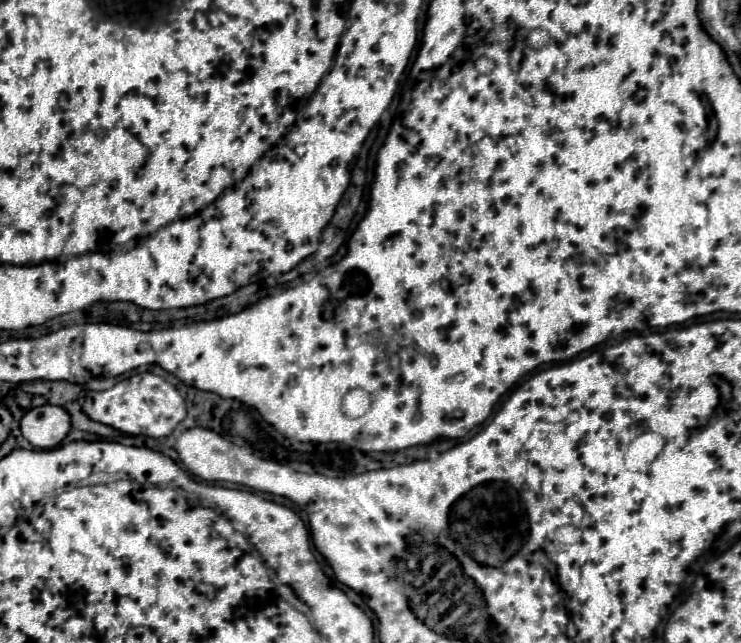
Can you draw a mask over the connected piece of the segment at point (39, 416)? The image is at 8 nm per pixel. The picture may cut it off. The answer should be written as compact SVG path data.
M39 406L29 410L21 420L23 438L35 448L55 448L69 432L71 418L59 406Z

